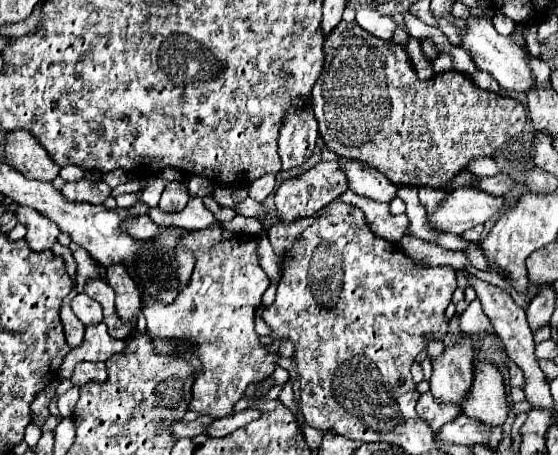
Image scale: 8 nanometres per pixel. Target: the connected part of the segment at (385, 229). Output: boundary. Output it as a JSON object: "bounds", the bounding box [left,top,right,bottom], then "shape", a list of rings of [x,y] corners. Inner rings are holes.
{"bounds":[340,188,410,244],"shape":[[[350,188],[344,194],[340,194],[340,200],[346,204],[352,204],[352,206],[358,206],[364,212],[366,220],[370,220],[372,232],[378,234],[380,238],[384,238],[392,244],[398,244],[400,238],[406,234],[406,228],[410,224],[408,216],[406,214],[400,214],[400,216],[390,214],[388,204],[360,196],[360,194],[352,192]]]}

